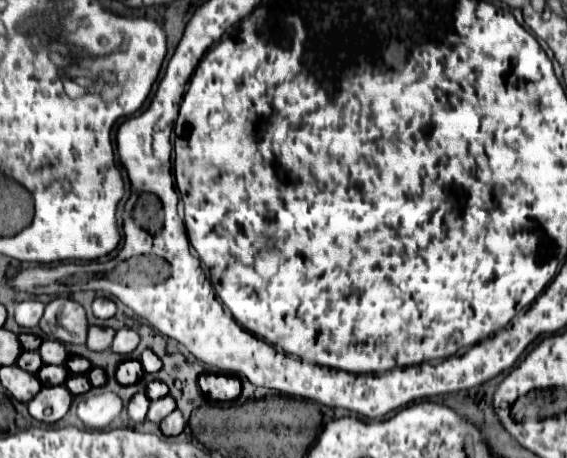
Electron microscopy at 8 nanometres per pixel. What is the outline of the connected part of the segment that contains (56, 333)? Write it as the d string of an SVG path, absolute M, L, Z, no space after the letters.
M55 298L45 306L39 328L63 344L85 344L89 326L81 304L69 298Z

